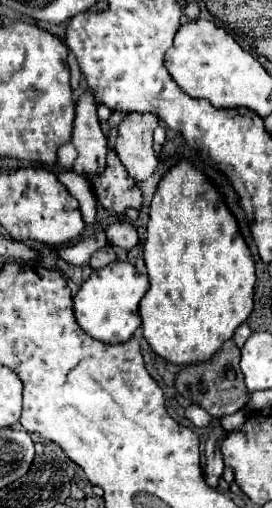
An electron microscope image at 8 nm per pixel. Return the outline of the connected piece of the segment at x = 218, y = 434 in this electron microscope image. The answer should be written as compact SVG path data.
M220 424L212 426L212 432L208 436L208 442L206 442L206 468L204 468L204 474L206 474L206 482L216 488L218 484L218 478L222 476L222 470L224 470L224 460L222 460L222 452L220 452L220 446L222 446L222 440L226 438L224 436L224 428Z

